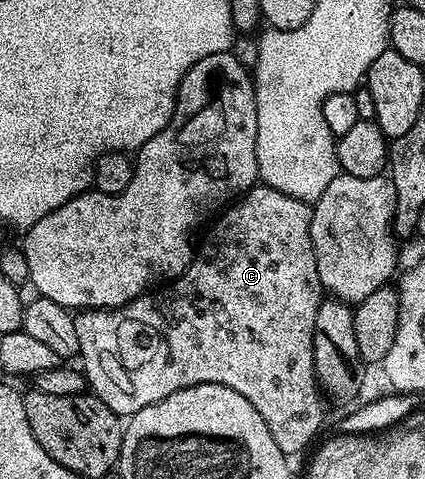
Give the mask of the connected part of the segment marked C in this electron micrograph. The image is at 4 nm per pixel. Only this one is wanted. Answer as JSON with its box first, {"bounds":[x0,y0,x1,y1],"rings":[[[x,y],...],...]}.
{"bounds":[76,184,324,456],"rings":[[[256,184],[238,201],[228,205],[210,223],[206,231],[207,239],[204,242],[202,239],[198,243],[195,258],[181,277],[168,281],[162,288],[152,289],[139,298],[134,298],[132,302],[118,306],[115,310],[85,310],[76,313],[78,357],[83,358],[81,369],[87,379],[90,393],[100,398],[114,414],[130,416],[141,412],[141,408],[149,404],[157,404],[165,400],[165,396],[173,396],[173,392],[181,388],[189,388],[197,384],[221,384],[225,388],[233,388],[233,392],[241,392],[241,396],[245,396],[245,400],[249,400],[249,404],[253,404],[253,408],[261,412],[261,420],[269,424],[269,432],[273,432],[273,440],[277,440],[277,448],[281,448],[283,454],[294,456],[301,453],[314,440],[315,433],[323,426],[324,395],[321,393],[319,380],[315,376],[313,332],[317,320],[317,308],[324,289],[317,276],[317,260],[311,239],[311,212],[312,207],[308,203],[297,200],[293,196],[285,196],[285,192],[277,192],[277,188]]]}

